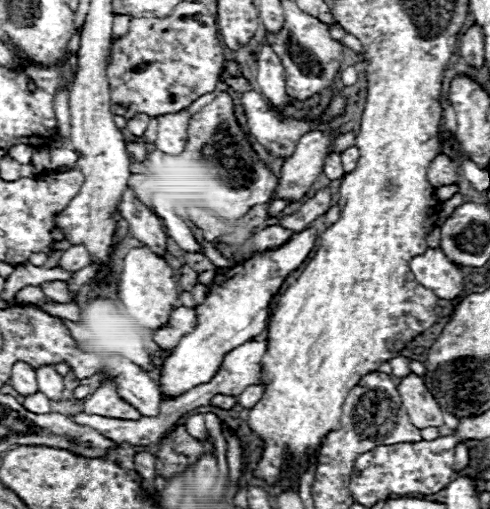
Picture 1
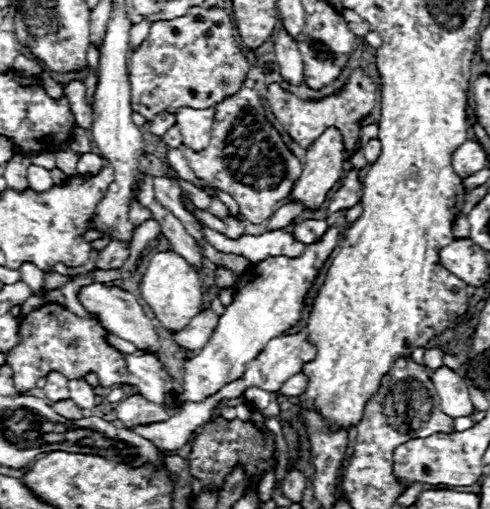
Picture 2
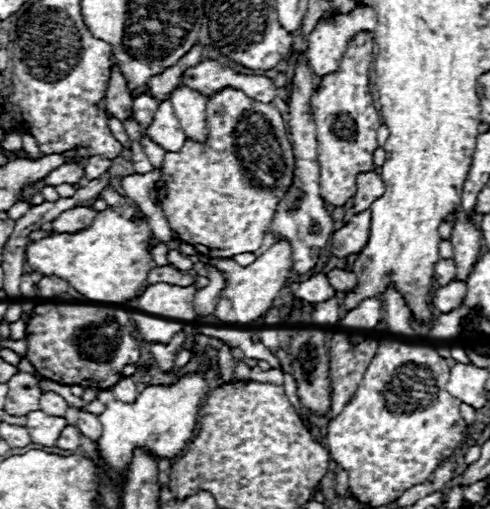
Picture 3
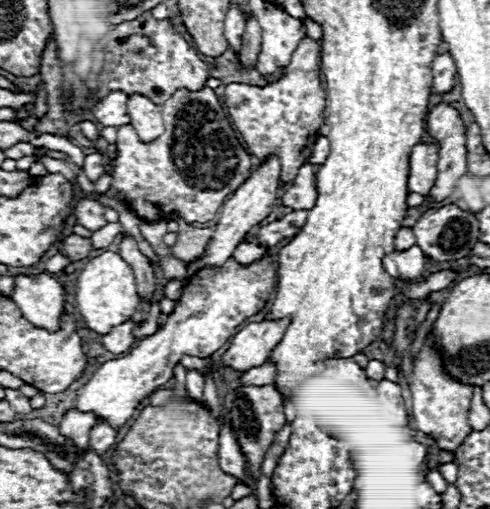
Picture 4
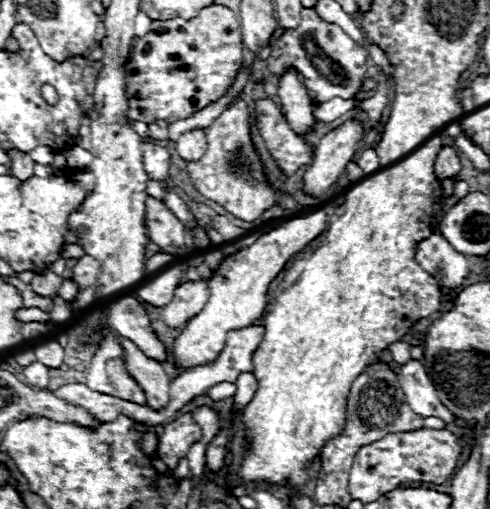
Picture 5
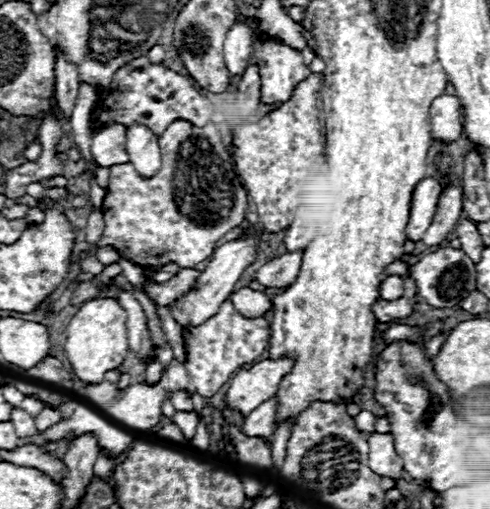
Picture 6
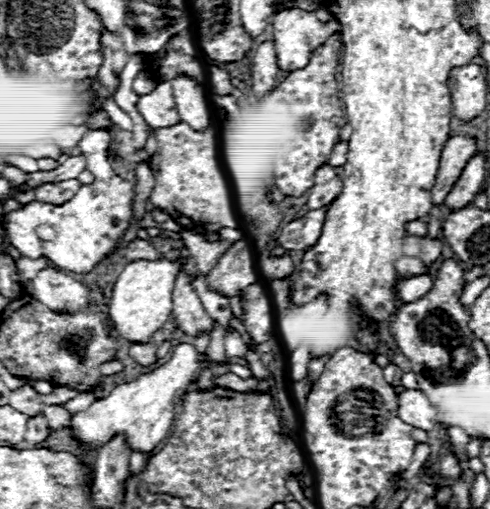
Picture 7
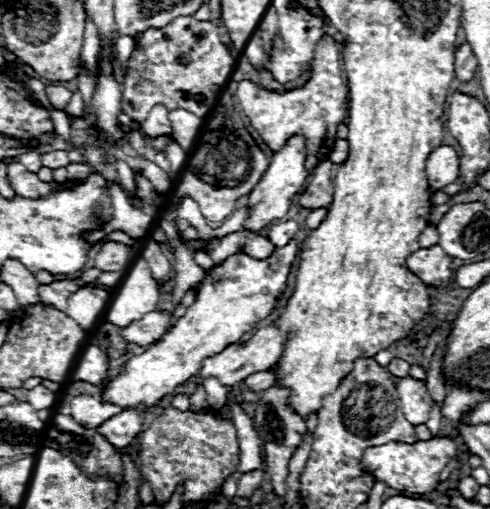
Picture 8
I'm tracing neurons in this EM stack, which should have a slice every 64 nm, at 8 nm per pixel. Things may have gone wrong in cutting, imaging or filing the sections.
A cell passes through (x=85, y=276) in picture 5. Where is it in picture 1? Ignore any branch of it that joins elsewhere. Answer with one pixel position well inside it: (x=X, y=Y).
(x=74, y=259)

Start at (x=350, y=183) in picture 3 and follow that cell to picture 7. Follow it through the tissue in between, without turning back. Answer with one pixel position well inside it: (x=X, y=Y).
(x=302, y=119)

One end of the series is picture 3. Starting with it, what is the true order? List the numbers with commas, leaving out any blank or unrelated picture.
3, 7, 6, 4, 8, 2, 1, 5

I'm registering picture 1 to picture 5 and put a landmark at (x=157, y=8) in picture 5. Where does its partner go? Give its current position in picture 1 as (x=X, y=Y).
(x=135, y=5)

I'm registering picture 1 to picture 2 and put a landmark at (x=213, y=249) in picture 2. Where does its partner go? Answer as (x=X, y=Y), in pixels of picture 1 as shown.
(x=186, y=251)

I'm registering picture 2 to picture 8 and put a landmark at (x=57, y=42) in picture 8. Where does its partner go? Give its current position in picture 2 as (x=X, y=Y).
(x=67, y=41)

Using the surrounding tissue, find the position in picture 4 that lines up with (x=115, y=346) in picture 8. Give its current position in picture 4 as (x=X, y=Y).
(x=100, y=350)

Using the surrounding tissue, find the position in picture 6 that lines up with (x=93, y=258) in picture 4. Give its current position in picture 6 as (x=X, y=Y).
(x=86, y=302)

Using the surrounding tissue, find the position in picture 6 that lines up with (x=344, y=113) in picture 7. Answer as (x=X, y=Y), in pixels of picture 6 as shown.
(x=324, y=148)

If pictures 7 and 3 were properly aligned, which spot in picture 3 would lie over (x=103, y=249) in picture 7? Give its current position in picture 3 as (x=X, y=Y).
(x=120, y=275)

